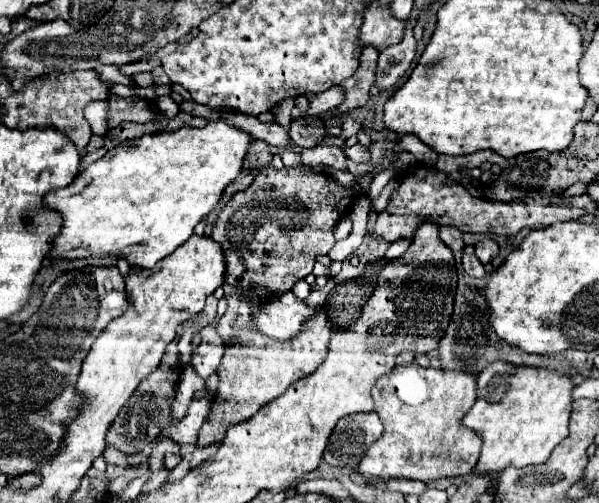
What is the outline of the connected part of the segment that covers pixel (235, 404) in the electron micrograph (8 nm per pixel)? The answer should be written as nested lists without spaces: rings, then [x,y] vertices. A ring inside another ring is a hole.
[[[316,310],[316,318],[312,318],[312,322],[308,322],[308,326],[300,330],[294,342],[288,344],[270,340],[260,332],[242,330],[240,334],[242,334],[242,344],[228,346],[218,366],[220,386],[214,394],[210,414],[200,428],[198,446],[210,446],[214,442],[222,442],[228,426],[252,418],[264,404],[284,394],[290,384],[294,384],[304,376],[310,376],[326,358],[332,324],[326,316],[326,310]]]

